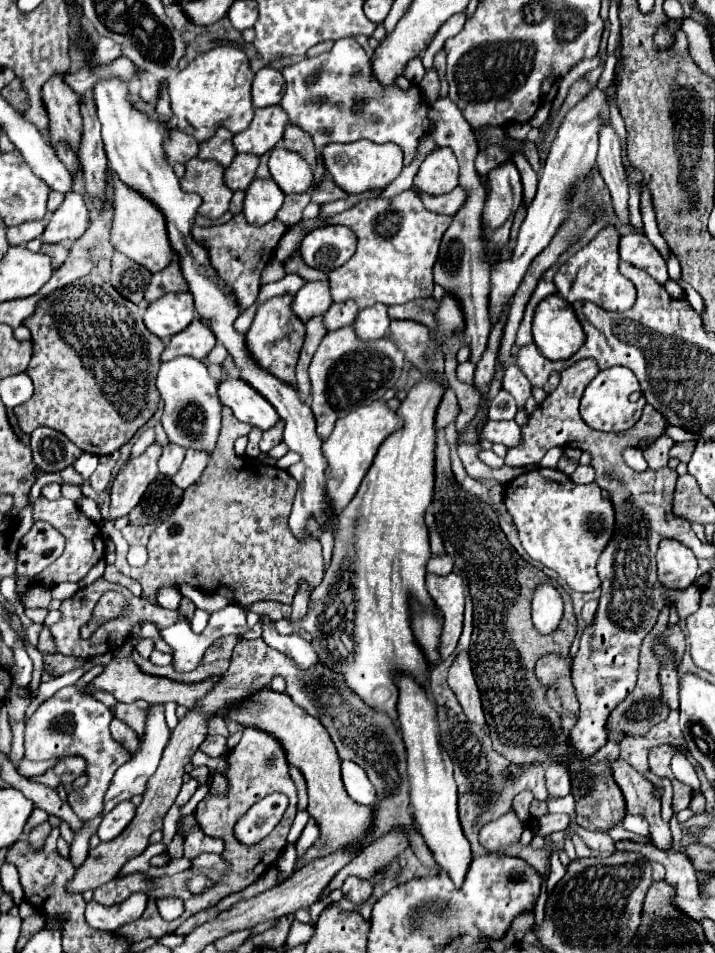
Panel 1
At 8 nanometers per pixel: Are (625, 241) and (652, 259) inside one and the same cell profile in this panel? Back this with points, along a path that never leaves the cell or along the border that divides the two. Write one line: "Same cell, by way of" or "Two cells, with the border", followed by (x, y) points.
Same cell, by way of (630, 257)

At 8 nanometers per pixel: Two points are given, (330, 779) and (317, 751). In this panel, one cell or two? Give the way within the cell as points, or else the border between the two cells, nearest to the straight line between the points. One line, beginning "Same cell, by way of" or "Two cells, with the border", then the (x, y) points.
Same cell, by way of (324, 767)

